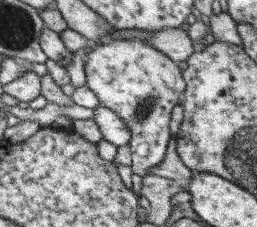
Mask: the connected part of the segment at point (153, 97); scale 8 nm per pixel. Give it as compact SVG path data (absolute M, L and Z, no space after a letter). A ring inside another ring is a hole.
M115 39L110 42L93 46L93 49L84 56L85 86L92 90L99 100L100 105L115 111L127 125L131 138L128 145L131 152L130 168L133 174L140 177L149 175L149 168L157 166L165 156L169 135L169 115L173 106L181 101L181 94L186 84L182 79L177 63L173 62L166 54L160 53L154 46L141 39Z

